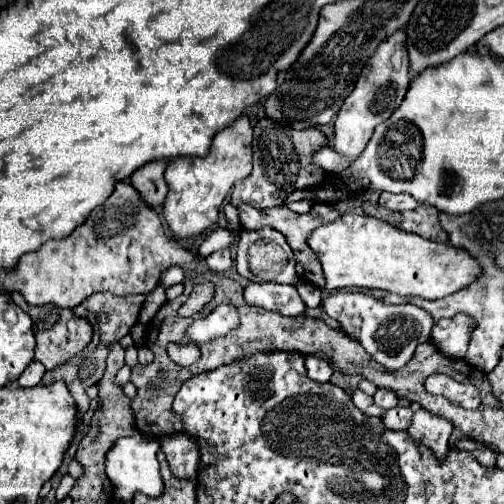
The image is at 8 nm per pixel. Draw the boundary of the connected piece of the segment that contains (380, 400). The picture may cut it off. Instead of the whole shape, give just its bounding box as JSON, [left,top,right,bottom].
[373,387,399,409]

